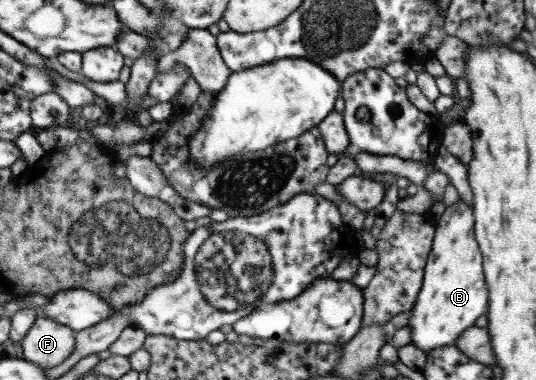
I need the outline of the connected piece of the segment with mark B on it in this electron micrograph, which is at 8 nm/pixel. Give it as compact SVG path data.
M459 201L445 207L435 221L434 236L424 265L421 287L407 319L410 343L421 351L453 346L455 340L488 308L482 257L473 235L472 207Z

